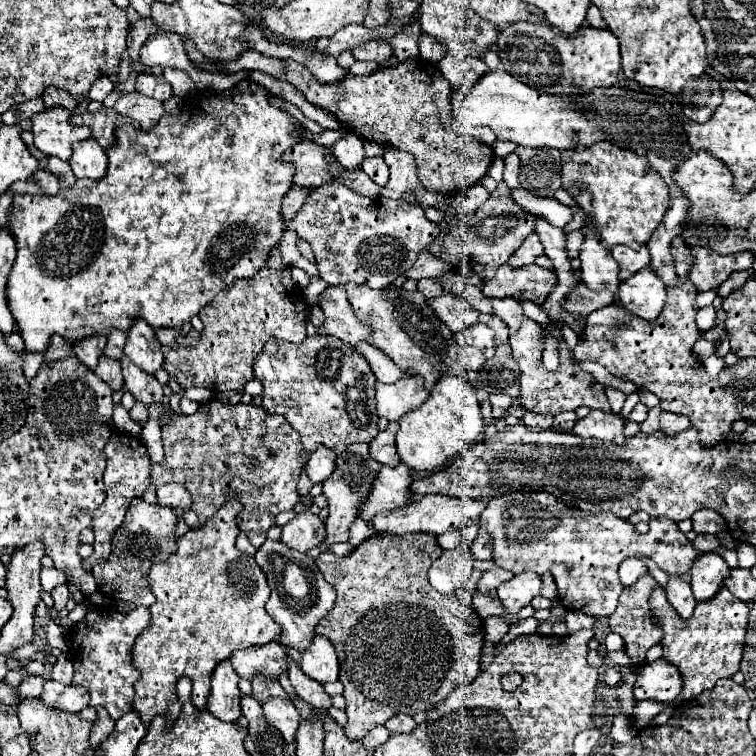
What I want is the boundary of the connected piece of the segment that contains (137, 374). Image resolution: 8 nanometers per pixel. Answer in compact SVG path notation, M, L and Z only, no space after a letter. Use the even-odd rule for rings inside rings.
M126 355L120 359L122 363L122 371L124 371L124 383L126 389L142 403L152 405L154 401L162 401L164 393L162 393L162 385L158 383L158 379L146 371L142 371L140 367L136 367Z

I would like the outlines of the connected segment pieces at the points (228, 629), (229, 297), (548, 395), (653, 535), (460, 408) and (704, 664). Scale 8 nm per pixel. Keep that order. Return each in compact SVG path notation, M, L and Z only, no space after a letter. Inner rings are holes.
M234 495L220 507L218 513L212 515L208 523L178 537L176 551L168 555L166 561L156 561L150 569L150 587L156 595L156 603L150 607L152 625L136 639L132 647L134 665L142 673L142 677L134 683L134 709L140 713L144 725L150 725L156 715L166 715L168 721L174 721L178 717L182 709L182 703L176 697L178 677L186 675L192 679L192 703L198 709L204 709L210 693L210 673L214 671L214 665L218 665L218 661L230 657L230 649L234 649L234 645L264 645L280 637L280 625L274 623L264 609L270 595L266 575L252 555L236 549L236 517L242 509L242 503Z
M280 247L270 251L266 267L252 279L234 283L226 293L206 305L198 317L204 323L200 341L190 347L162 347L164 369L182 387L208 387L218 391L242 393L246 381L254 379L252 363L268 339L284 339L300 343L306 339L308 305L298 285L290 277L290 267L284 263Z
M490 299L494 307L494 315L500 317L508 327L510 327L510 347L512 347L512 357L520 367L520 405L526 407L528 411L536 413L550 413L558 415L562 411L576 411L578 407L586 405L590 409L600 409L610 413L610 403L604 393L604 385L600 385L590 373L582 371L578 365L570 363L570 349L566 343L562 343L560 349L560 367L558 371L550 373L542 369L540 357L542 357L542 327L532 321L528 315L524 315L520 303L516 299Z
M506 491L502 495L490 497L486 501L486 509L480 515L480 527L490 533L494 539L494 563L502 569L508 569L512 573L524 573L534 571L542 575L544 571L550 571L554 575L554 581L558 585L560 601L564 601L564 607L578 609L582 613L588 613L592 617L608 617L614 613L618 605L618 595L622 591L622 583L618 579L618 567L626 557L650 557L658 567L666 573L686 573L698 555L696 547L688 541L688 537L678 529L678 523L670 519L652 519L650 531L646 535L638 535L634 525L630 525L624 519L618 519L612 513L586 513L574 507L568 507L560 499L556 499L552 493L546 491Z
M444 373L430 397L414 411L400 417L400 429L396 433L396 449L400 461L414 471L436 471L444 467L456 453L464 451L484 433L484 421L480 415L480 401L476 389L460 375Z
M662 587L654 589L650 599L650 609L654 609L654 617L662 621L662 631L664 631L664 637L660 641L664 647L662 657L672 661L680 669L684 679L684 687L676 703L694 699L702 691L712 689L720 677L732 677L738 671L742 659L744 633L750 613L748 603L738 601L726 587L722 587L712 599L696 603L694 615L690 619L682 619L666 599L658 599L658 597L664 597Z

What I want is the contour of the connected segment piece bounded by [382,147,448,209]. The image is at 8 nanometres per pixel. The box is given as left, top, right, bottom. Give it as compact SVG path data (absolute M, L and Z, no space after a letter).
M386 147L384 161L390 167L390 181L382 187L384 197L400 199L404 193L410 193L422 207L442 209L446 205L446 201L448 201L446 195L430 193L420 183L420 179L416 175L416 163L410 153L400 151L396 147Z

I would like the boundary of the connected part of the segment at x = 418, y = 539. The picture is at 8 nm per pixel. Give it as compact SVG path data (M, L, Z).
M378 533L360 543L346 557L322 553L316 559L324 579L336 589L336 603L334 609L318 621L314 635L324 635L336 647L348 715L348 725L344 729L350 739L362 739L374 725L386 723L398 713L416 715L432 709L454 689L472 683L480 673L480 649L484 643L480 627L483 622L472 603L464 605L464 597L472 597L472 594L464 588L442 594L428 583L428 569L442 553L436 535L430 533Z

